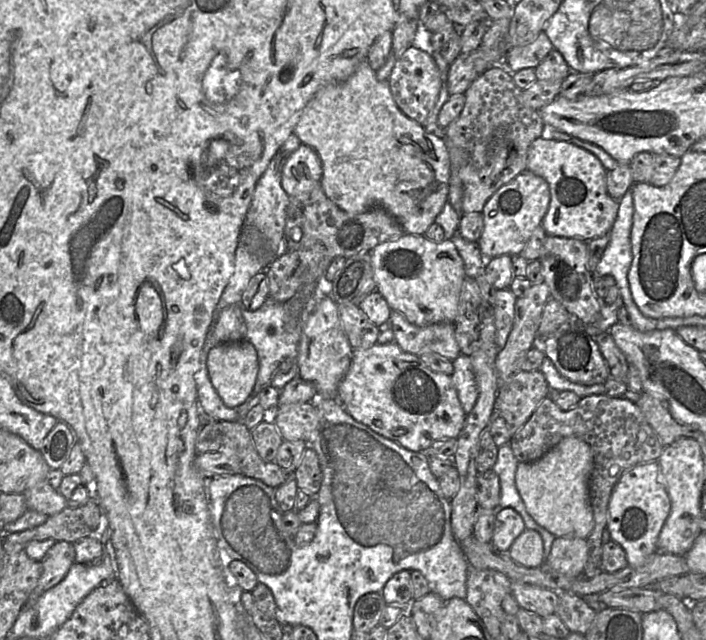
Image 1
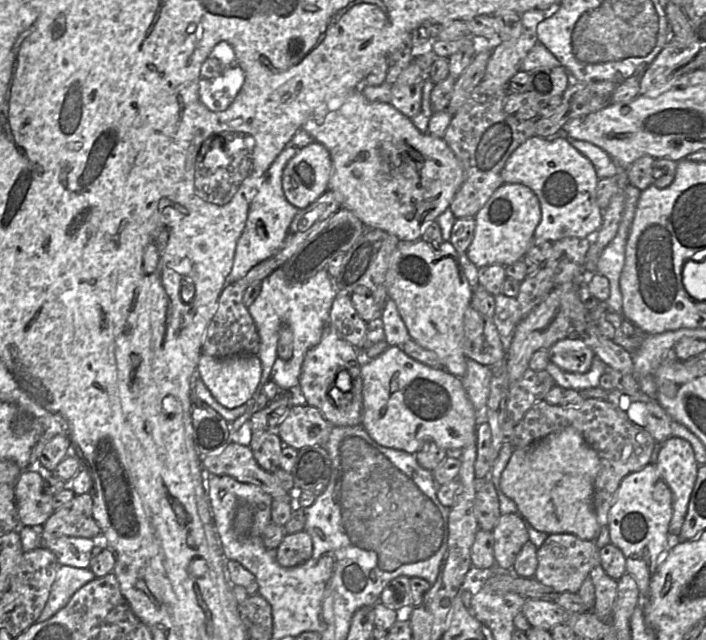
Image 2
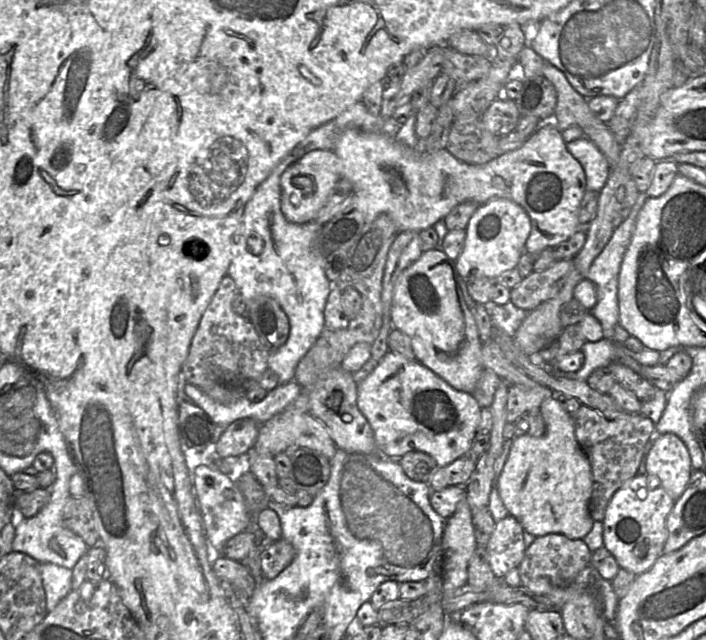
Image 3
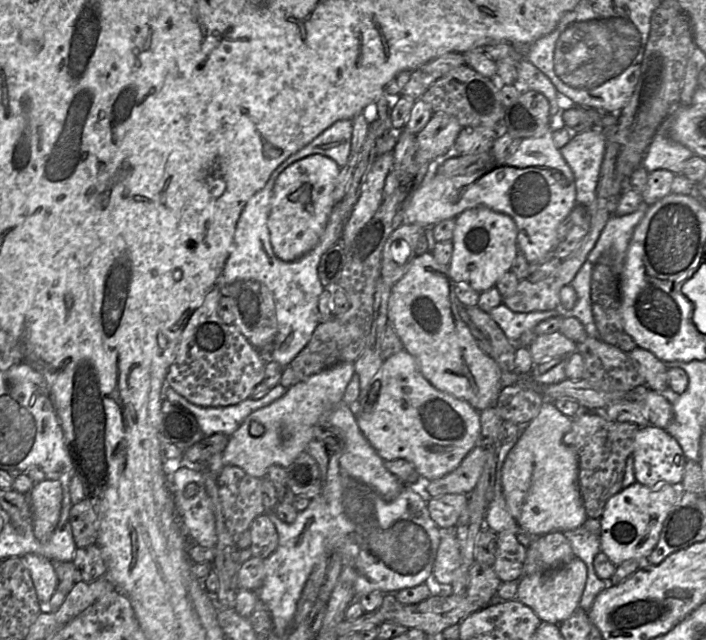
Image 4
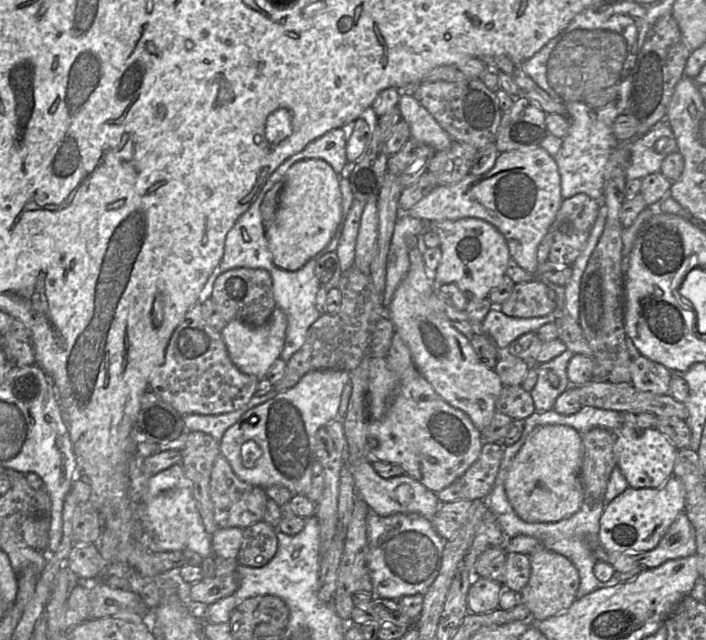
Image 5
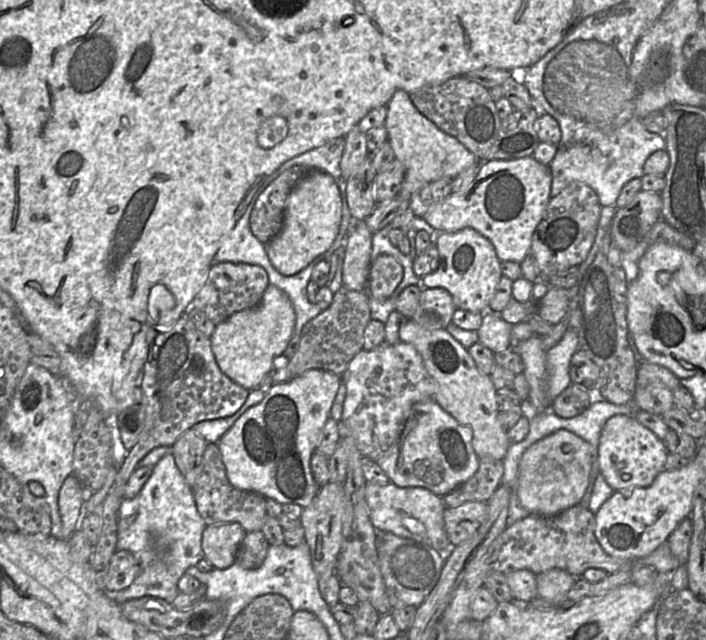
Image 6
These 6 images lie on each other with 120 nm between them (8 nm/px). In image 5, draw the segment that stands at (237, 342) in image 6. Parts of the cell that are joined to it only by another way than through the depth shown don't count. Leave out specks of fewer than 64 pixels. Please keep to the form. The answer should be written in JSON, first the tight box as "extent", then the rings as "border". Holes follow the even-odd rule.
{"extent":[220,306,287,379],"border":[[[276,306],[269,320],[260,327],[249,326],[241,320],[234,319],[229,321],[220,333],[233,364],[241,372],[263,379],[271,365],[281,355],[287,326],[286,314]]]}

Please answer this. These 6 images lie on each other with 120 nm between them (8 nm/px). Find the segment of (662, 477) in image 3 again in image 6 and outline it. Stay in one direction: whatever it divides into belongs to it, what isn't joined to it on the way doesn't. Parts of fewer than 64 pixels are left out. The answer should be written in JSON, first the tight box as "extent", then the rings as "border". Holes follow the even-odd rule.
{"extent":[597,414,668,491],"border":[[[618,414],[609,418],[602,429],[597,451],[597,461],[600,474],[609,486],[614,491],[620,491],[622,489],[650,486],[657,475],[665,470],[664,465],[668,453],[665,442],[659,439],[651,430],[640,424],[633,416]]]}

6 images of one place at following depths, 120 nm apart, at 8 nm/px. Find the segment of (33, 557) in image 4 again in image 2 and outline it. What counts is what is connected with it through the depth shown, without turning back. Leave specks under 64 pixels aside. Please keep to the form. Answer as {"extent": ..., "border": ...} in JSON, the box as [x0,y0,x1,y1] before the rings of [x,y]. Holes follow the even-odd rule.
{"extent":[36,565,95,622],"border":[[[61,565],[56,573],[47,603],[36,622],[43,622],[55,615],[69,602],[82,586],[95,579],[92,570]]]}

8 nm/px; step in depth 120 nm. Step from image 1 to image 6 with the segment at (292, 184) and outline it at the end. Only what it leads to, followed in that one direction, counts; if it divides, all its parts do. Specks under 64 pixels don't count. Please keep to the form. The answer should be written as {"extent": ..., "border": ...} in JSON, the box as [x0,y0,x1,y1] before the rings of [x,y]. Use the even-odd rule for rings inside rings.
{"extent":[266,170,342,276],"border":[[[309,170],[292,189],[284,211],[283,227],[266,245],[268,258],[284,276],[293,276],[333,244],[342,219],[342,198],[335,179],[320,170]]]}

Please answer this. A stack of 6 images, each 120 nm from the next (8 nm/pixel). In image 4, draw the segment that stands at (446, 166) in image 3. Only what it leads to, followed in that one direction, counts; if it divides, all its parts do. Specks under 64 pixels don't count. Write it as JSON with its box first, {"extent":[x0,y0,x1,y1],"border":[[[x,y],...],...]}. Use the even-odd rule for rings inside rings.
{"extent":[404,129,577,263],"border":[[[551,129],[541,137],[526,138],[521,141],[516,151],[501,163],[491,168],[484,168],[470,175],[445,177],[435,173],[429,180],[424,180],[421,187],[412,197],[404,214],[404,224],[423,224],[435,226],[462,212],[475,208],[489,208],[510,216],[518,229],[517,245],[528,263],[542,259],[549,252],[555,251],[560,243],[558,227],[577,204],[574,174],[563,158],[560,149],[553,141],[554,130]]]}

